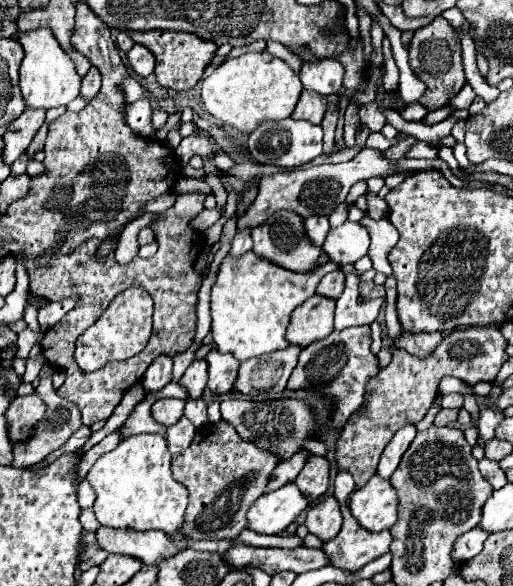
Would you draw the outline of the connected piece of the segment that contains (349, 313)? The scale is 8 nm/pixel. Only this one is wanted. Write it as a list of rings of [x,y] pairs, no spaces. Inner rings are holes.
[[[354,272],[346,274],[344,292],[336,300],[336,318],[334,324],[338,330],[348,326],[360,326],[360,324],[372,324],[380,310],[380,300],[370,302],[358,302],[358,276]]]

